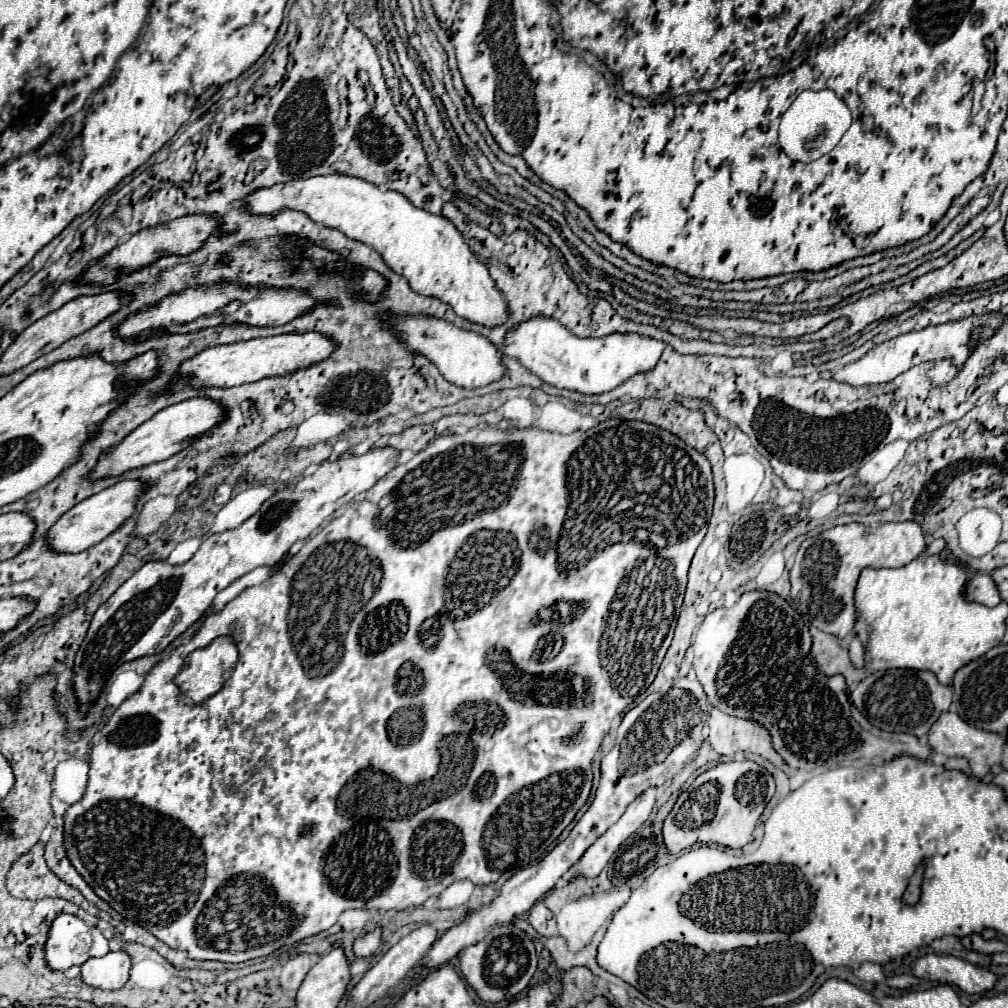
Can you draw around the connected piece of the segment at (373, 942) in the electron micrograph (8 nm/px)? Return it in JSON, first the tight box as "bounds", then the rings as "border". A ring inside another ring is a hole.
{"bounds":[354,928,380,958],"border":[[[376,928],[374,932],[366,934],[364,938],[356,938],[354,940],[354,954],[358,958],[364,958],[364,956],[372,956],[380,946],[380,928]]]}

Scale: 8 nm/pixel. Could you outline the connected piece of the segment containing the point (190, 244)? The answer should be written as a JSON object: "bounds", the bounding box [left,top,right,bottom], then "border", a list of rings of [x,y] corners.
{"bounds":[82,214,216,284],"border":[[[192,214],[192,216],[184,216],[178,218],[170,224],[162,224],[158,228],[152,230],[142,230],[134,236],[130,236],[128,242],[116,246],[108,256],[104,256],[102,260],[98,260],[90,270],[86,270],[82,274],[84,282],[100,282],[100,284],[110,284],[114,282],[116,270],[136,270],[140,266],[146,266],[150,262],[154,262],[160,252],[168,252],[168,254],[190,254],[194,250],[198,250],[202,246],[202,242],[216,230],[216,216],[202,216],[202,214]]]}

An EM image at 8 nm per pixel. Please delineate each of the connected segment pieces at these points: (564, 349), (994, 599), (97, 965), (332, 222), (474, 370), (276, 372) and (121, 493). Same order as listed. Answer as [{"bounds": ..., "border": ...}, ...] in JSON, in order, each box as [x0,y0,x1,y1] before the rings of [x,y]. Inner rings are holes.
[{"bounds":[504,318,664,394],"border":[[[532,318],[506,336],[504,354],[518,358],[542,382],[580,394],[604,394],[624,384],[634,374],[650,372],[660,360],[664,342],[636,336],[610,334],[604,338],[578,338],[552,318]]]},{"bounds":[966,574,1000,604],"border":[[[976,574],[972,580],[968,580],[968,584],[966,584],[968,600],[978,602],[978,604],[998,604],[1000,602],[1000,592],[990,574]],[[968,584],[970,584],[970,594],[968,594]]]},{"bounds":[82,952,130,990],"border":[[[108,952],[102,958],[90,958],[82,964],[82,982],[100,990],[116,990],[126,984],[128,970],[130,958],[126,952]]]},{"bounds":[244,174,510,328],"border":[[[330,174],[258,188],[244,202],[246,212],[252,216],[272,216],[286,208],[300,210],[312,222],[338,228],[348,238],[372,246],[396,274],[408,278],[412,290],[450,304],[460,318],[494,328],[502,326],[510,316],[496,282],[490,278],[486,266],[470,252],[452,222],[412,206],[394,190],[384,190],[354,176]]]},{"bounds":[396,316,508,388],"border":[[[414,316],[406,320],[396,320],[396,330],[400,332],[400,336],[406,340],[408,348],[414,354],[424,354],[432,364],[438,366],[440,374],[456,386],[480,388],[508,374],[508,368],[504,366],[500,352],[490,340],[486,340],[476,332],[456,328],[446,320],[430,316]]]},{"bounds":[180,332,338,386],"border":[[[290,332],[266,338],[252,338],[246,342],[234,342],[224,346],[206,348],[198,356],[186,360],[180,366],[180,374],[192,374],[192,384],[200,386],[240,386],[248,382],[258,382],[262,378],[276,378],[276,376],[290,376],[298,370],[310,368],[332,356],[338,348],[336,340],[322,334],[322,332]]]},{"bounds":[48,480,150,552],"border":[[[120,480],[110,488],[104,488],[102,492],[82,500],[72,510],[68,510],[48,532],[48,544],[58,552],[82,552],[98,542],[102,542],[106,536],[116,532],[132,514],[136,508],[136,502],[140,496],[146,494],[150,486],[142,480]]]}]

